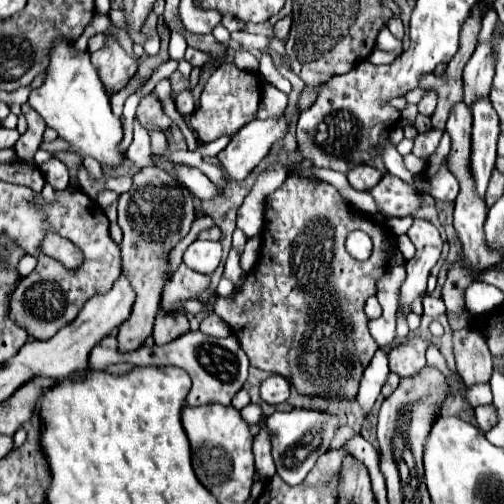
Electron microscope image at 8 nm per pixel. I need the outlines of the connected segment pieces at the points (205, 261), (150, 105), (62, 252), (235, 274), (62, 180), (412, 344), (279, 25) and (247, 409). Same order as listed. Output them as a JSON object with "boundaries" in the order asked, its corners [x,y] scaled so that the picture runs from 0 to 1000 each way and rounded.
{"boundaries":[[[[399,478],[379,482],[363,506],[363,522],[395,542],[423,542],[438,518],[438,482],[435,478]]],[[[296,185],[284,192],[276,216],[272,216],[272,240],[292,256],[292,260],[323,260],[339,252],[339,236],[323,224],[319,200]]],[[[97,458],[89,466],[89,474],[81,478],[81,498],[97,502],[97,510],[121,518],[137,534],[153,534],[161,526],[161,518],[165,518],[161,498],[137,474],[125,474],[109,458]]],[[[458,490],[454,506],[450,506],[450,522],[446,522],[446,546],[470,565],[482,550],[486,550],[486,538],[474,530],[474,510],[478,510],[478,498],[470,490]]],[[[105,312],[101,319],[85,323],[81,335],[85,335],[89,355],[105,367],[105,375],[129,375],[137,367],[137,335],[125,319]]],[[[819,669],[804,673],[796,685],[784,685],[772,700],[772,732],[792,748],[831,740],[843,728],[843,696],[855,685],[851,673]]],[[[567,32],[544,50],[544,73],[556,79],[567,77],[579,50],[577,32]]],[[[494,800],[494,804],[486,804],[486,808],[478,812],[478,823],[482,823],[482,831],[486,831],[494,843],[510,843],[510,839],[518,835],[518,827],[522,827],[522,812],[518,812],[510,800]]]]}

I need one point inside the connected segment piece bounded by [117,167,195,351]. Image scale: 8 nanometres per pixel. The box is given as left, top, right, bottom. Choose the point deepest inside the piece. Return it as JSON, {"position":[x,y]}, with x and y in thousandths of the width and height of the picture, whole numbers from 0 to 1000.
{"position":[308,425]}

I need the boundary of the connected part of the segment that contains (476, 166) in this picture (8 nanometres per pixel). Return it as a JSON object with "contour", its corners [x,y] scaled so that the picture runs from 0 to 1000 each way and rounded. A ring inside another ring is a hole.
{"contour":[[[966,188],[942,196],[935,220],[938,220],[938,268],[935,268],[931,331],[942,363],[942,383],[946,391],[958,395],[986,312],[990,232],[982,232],[982,216]]]}

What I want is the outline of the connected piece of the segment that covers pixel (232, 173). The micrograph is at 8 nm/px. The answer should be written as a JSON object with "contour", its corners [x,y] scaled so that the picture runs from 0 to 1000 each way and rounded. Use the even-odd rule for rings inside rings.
{"contour":[[[546,232],[530,240],[498,240],[470,268],[458,284],[431,304],[431,315],[450,347],[454,359],[482,359],[494,339],[530,308],[530,300],[565,268],[569,260],[569,232]]]}

